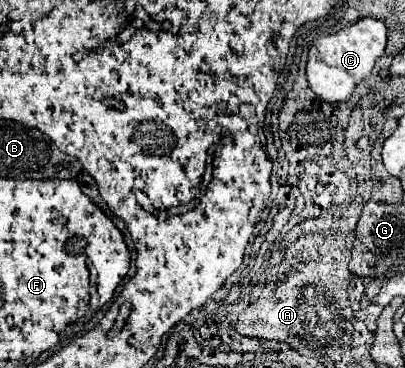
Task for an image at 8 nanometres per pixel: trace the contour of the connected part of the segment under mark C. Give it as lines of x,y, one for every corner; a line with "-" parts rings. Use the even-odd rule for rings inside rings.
365,17
357,23
333,33
333,35
319,35
313,39
309,47
309,59
307,59
307,81
313,93
317,93
323,101
335,105
353,93
355,85
359,85
365,77
371,75
371,69
375,61
383,55
387,43
387,27
385,23

